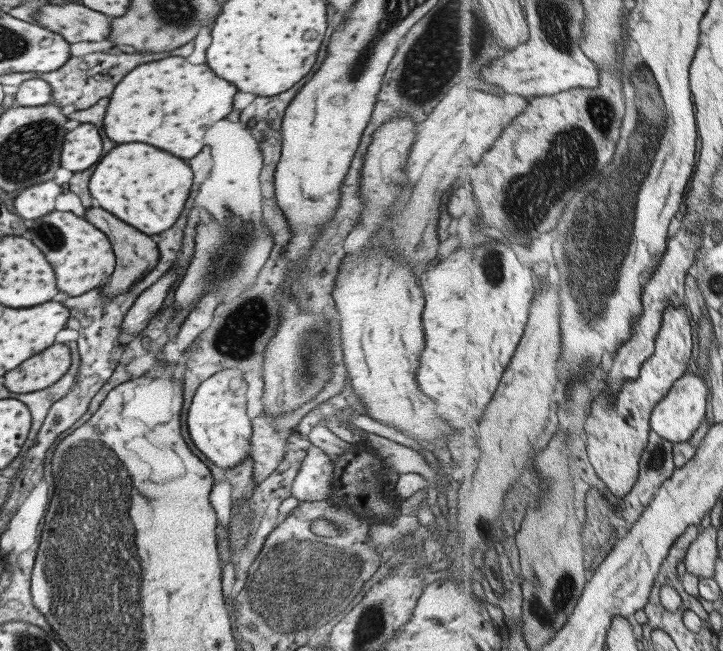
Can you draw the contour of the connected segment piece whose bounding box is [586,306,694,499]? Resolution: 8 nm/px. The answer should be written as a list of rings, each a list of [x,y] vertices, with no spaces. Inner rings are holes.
[[[684,306],[668,307],[658,337],[657,354],[645,362],[640,378],[627,380],[617,394],[618,400],[610,400],[606,392],[598,396],[586,425],[592,464],[613,493],[623,499],[634,490],[641,478],[641,462],[651,441],[656,408],[670,394],[675,384],[691,370],[694,326],[690,312]]]

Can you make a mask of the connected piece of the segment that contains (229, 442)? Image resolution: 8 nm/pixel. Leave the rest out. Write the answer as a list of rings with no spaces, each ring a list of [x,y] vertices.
[[[226,368],[200,383],[193,396],[190,408],[188,408],[188,416],[186,416],[188,434],[194,442],[194,446],[218,468],[232,468],[248,456],[247,446],[252,435],[251,420],[248,414],[248,390],[249,384],[246,384],[246,379],[242,376],[241,370]]]

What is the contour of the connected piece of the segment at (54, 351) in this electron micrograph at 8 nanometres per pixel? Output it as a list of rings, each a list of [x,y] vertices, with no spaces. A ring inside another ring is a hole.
[[[54,343],[42,352],[14,367],[3,377],[10,392],[26,394],[36,392],[60,380],[70,366],[70,349],[64,343]]]

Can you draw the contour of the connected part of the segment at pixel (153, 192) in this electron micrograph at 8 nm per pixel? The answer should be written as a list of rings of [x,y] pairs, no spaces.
[[[120,144],[112,148],[90,176],[90,194],[98,206],[150,236],[168,230],[176,222],[188,200],[190,186],[190,166],[150,144]]]

